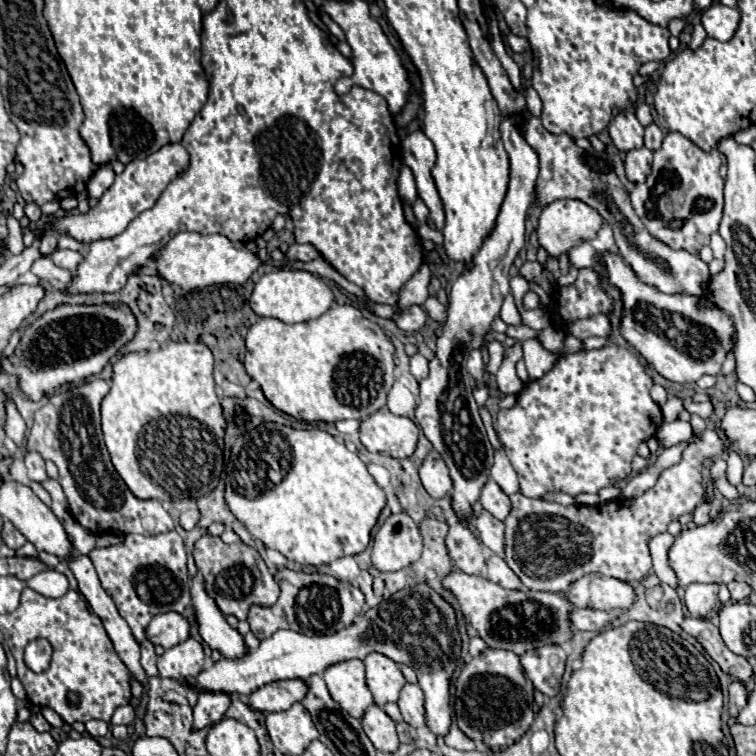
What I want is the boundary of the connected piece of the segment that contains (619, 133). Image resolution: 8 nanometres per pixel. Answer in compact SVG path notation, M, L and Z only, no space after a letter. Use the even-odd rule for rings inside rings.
M624 110L608 126L612 144L622 150L630 152L632 148L642 148L644 146L644 126L638 122L636 114L632 110Z

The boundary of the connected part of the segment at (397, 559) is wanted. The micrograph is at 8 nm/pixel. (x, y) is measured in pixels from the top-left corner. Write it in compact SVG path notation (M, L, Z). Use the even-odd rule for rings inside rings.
M400 512L392 514L374 534L372 566L382 572L396 572L414 564L422 554L422 536L414 520Z

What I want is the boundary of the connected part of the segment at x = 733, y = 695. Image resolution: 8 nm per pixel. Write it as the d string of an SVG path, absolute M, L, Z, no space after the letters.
M738 680L730 684L730 716L738 716L738 712L746 706L746 698L748 698L748 692L746 692L746 686L740 684Z

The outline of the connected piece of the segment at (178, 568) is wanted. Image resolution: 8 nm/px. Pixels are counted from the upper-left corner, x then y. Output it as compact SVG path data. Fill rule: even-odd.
M176 530L158 536L126 534L122 544L94 548L88 556L98 572L102 588L112 596L120 616L128 622L138 642L146 638L146 628L156 614L184 612L184 608L190 604L186 550Z

